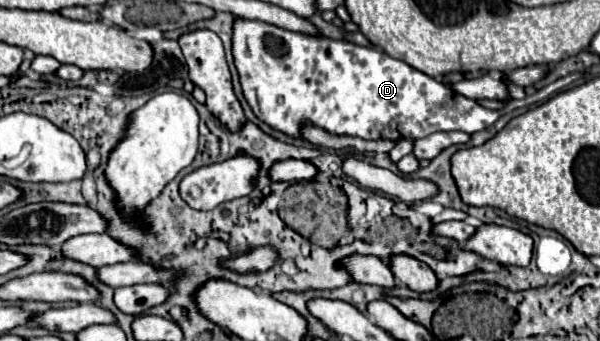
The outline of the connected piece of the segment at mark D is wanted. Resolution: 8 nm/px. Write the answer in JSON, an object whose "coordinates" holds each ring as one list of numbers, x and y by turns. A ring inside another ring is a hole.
{"coordinates":[[237,19,233,25,233,55,239,71,243,95,249,101,253,113,269,123,273,129,299,137,301,123,309,121,317,127,337,135,357,135,363,139,421,139,437,131,465,131,475,133,493,125,503,113,546,101,569,85,547,85,524,99,511,99,505,109,491,111,473,99,453,93,441,81,413,69,405,61,389,57,385,51,373,47,359,47,347,41,333,41,327,37,305,37,301,33,277,29,263,21]]}

